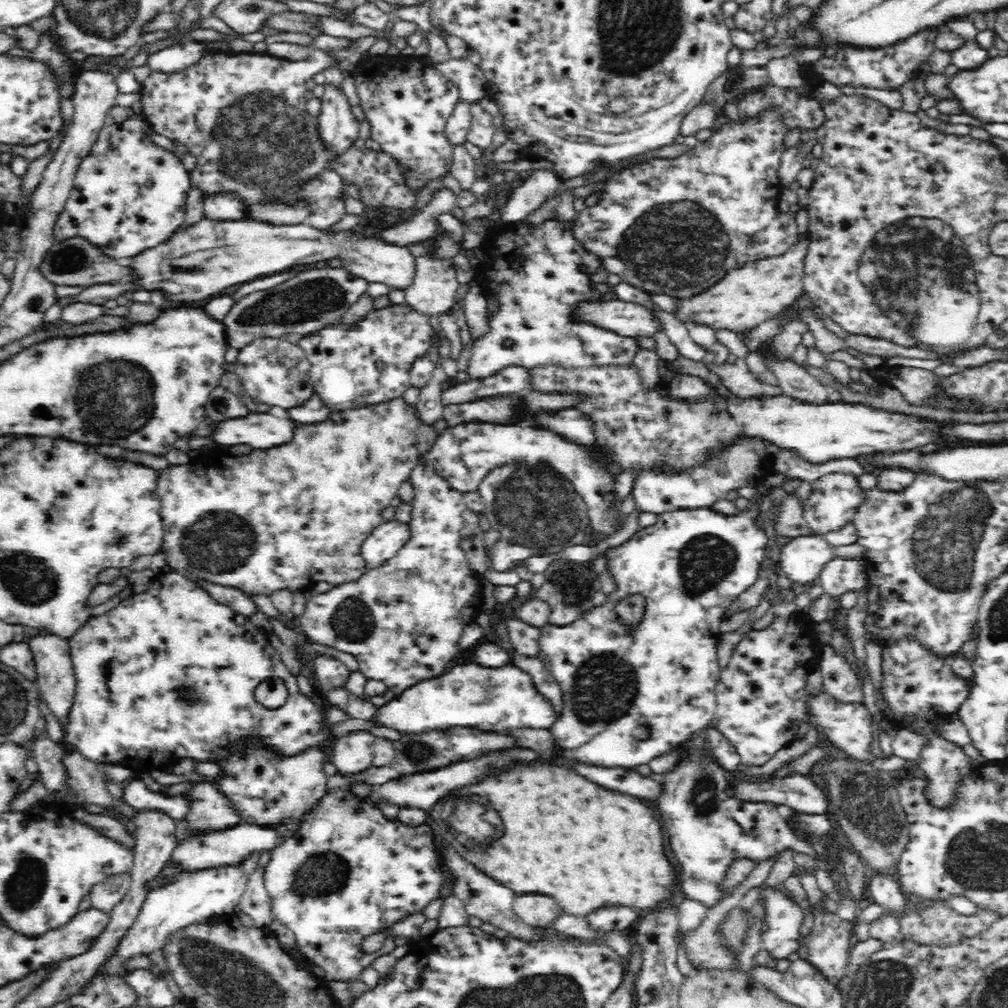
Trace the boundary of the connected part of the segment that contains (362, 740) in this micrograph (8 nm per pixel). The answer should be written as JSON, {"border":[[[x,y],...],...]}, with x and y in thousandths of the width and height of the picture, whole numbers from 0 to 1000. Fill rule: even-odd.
{"border":[[[349,725],[327,741],[326,755],[339,767],[351,770],[370,760],[372,730],[366,725]]]}

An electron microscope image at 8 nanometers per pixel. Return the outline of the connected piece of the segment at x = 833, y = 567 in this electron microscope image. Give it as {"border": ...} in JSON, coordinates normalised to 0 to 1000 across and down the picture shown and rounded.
{"border":[[[827,552],[819,557],[813,567],[812,579],[825,593],[831,593],[836,587],[847,585],[853,587],[859,584],[862,577],[859,569],[859,557],[857,555],[841,556]]]}

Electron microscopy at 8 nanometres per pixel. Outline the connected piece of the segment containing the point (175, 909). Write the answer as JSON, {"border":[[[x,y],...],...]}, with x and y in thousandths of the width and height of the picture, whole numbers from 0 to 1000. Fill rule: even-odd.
{"border":[[[224,859],[196,865],[181,865],[171,873],[171,877],[149,884],[130,920],[116,935],[113,944],[98,956],[96,968],[120,968],[125,962],[127,952],[160,944],[175,925],[185,923],[190,917],[203,915],[210,908],[230,908],[242,887],[246,873],[247,867],[238,859]]]}

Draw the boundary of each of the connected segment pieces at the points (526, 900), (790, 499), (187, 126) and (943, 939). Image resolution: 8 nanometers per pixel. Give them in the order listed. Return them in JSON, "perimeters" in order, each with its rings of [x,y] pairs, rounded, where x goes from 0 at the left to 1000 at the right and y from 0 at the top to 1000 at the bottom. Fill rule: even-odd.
{"perimeters":[[[[519,887],[509,894],[509,905],[525,919],[536,921],[548,917],[560,902],[542,887]]],[[[784,489],[772,502],[768,524],[772,534],[786,534],[794,531],[806,531],[806,523],[797,513],[797,503],[789,491]]],[[[220,49],[206,51],[197,58],[197,61],[191,62],[188,65],[180,67],[179,69],[173,71],[151,70],[151,73],[149,73],[141,83],[139,83],[138,93],[140,94],[141,100],[140,113],[142,114],[144,121],[151,126],[151,131],[169,137],[173,143],[178,143],[178,145],[183,146],[184,149],[186,149],[186,152],[190,153],[190,155],[194,157],[192,169],[188,171],[188,183],[190,187],[198,188],[198,190],[200,190],[204,195],[227,190],[228,192],[233,192],[237,197],[237,200],[242,202],[244,206],[247,206],[248,204],[252,204],[252,202],[262,200],[262,192],[260,192],[260,188],[262,188],[262,190],[268,190],[268,188],[270,188],[278,179],[282,179],[283,187],[282,182],[279,181],[272,188],[271,193],[275,193],[275,196],[282,200],[283,189],[283,200],[286,200],[295,196],[294,190],[297,188],[297,184],[300,185],[302,183],[302,179],[313,179],[321,169],[328,169],[338,176],[340,185],[347,185],[347,183],[349,183],[349,185],[353,185],[353,187],[357,188],[357,198],[359,198],[362,204],[379,203],[396,207],[410,205],[419,192],[419,188],[407,186],[407,182],[405,182],[405,171],[407,171],[407,168],[405,168],[403,164],[399,164],[399,162],[397,162],[389,152],[385,152],[379,148],[367,149],[367,147],[355,147],[352,142],[349,142],[343,151],[337,150],[335,152],[335,150],[329,150],[329,146],[325,146],[321,140],[317,140],[317,130],[315,130],[318,125],[317,118],[308,115],[304,110],[303,104],[305,99],[302,97],[302,92],[304,91],[302,82],[304,82],[308,77],[311,77],[312,74],[318,72],[318,69],[321,66],[326,66],[327,64],[334,66],[335,63],[336,61],[333,58],[325,55],[323,51],[321,52],[317,49],[310,49],[306,58],[295,61],[281,59],[280,57],[275,57],[266,53],[232,53],[230,50],[222,51]]],[[[940,892],[928,893],[922,900],[914,904],[901,905],[892,911],[894,932],[901,932],[917,938],[944,938],[974,927],[992,910],[990,904],[980,900],[970,900],[970,903],[962,909],[954,908],[944,902]]]]}

